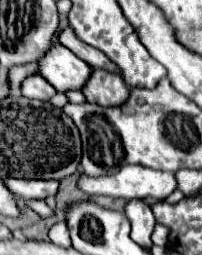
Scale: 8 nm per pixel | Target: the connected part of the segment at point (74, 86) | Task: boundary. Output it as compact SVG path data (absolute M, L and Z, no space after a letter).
M54 42L50 52L40 60L40 74L58 90L58 92L70 92L70 90L82 90L92 76L92 68L74 56L66 46L60 42Z

